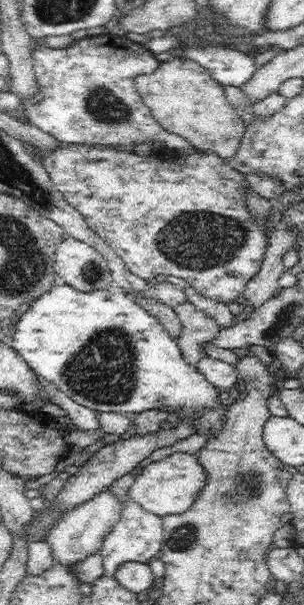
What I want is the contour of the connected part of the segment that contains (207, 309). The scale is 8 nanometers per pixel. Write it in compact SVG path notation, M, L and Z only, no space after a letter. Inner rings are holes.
M171 276L168 280L183 287L188 301L192 302L200 311L203 311L206 316L215 319L221 328L235 324L235 317L225 303L211 300L211 298L199 293L185 279Z

